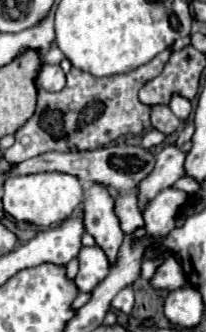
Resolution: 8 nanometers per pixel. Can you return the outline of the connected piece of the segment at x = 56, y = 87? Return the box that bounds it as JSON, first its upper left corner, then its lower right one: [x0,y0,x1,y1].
[35,61,65,91]

